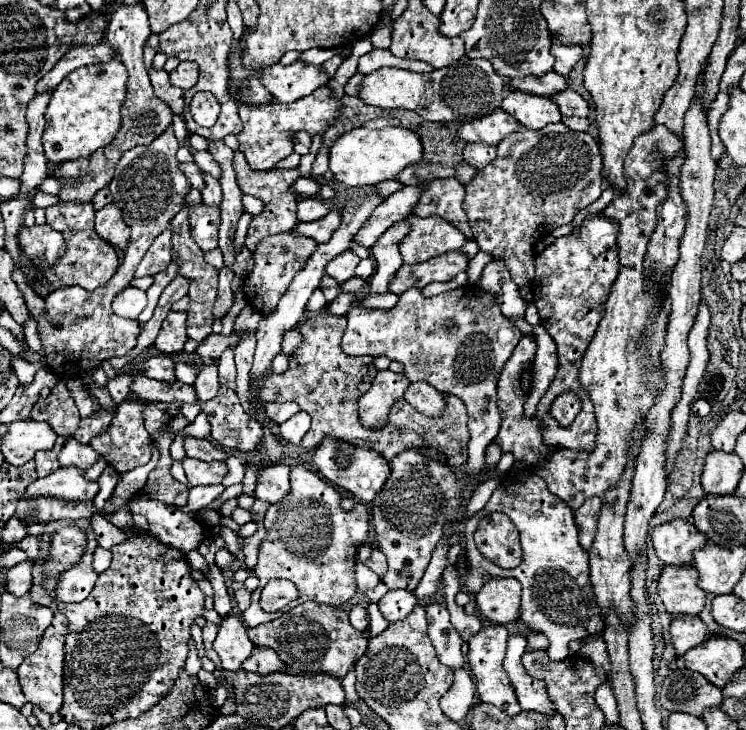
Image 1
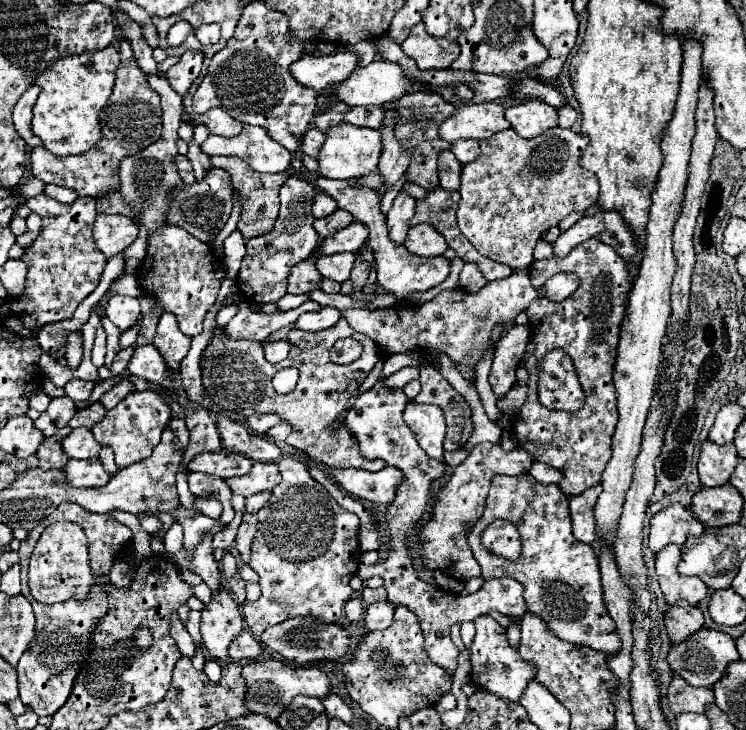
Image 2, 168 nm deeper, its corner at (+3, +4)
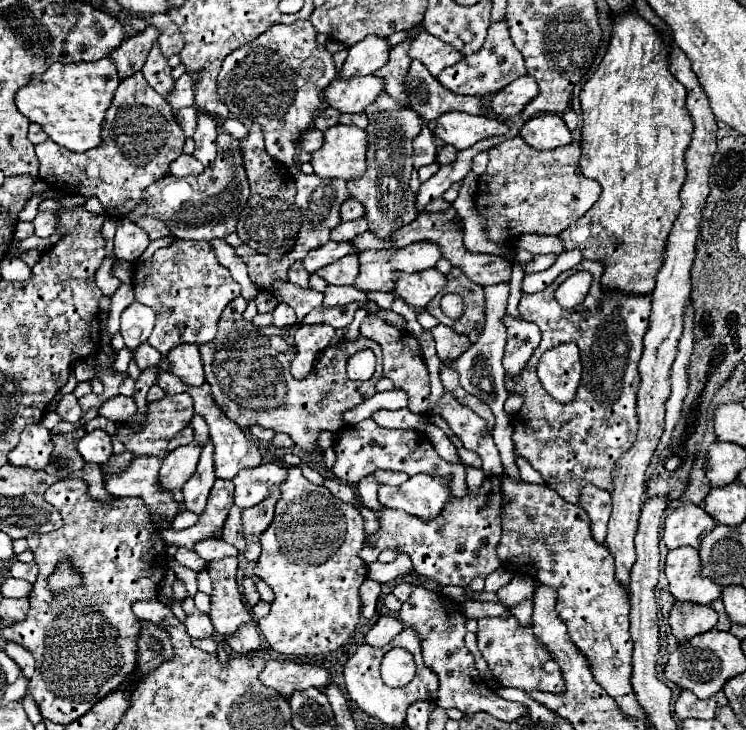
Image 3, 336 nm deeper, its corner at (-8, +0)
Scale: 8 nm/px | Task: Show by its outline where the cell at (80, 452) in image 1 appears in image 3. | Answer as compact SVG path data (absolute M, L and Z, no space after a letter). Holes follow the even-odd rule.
M93 430L89 434L85 434L79 444L77 444L79 454L83 456L85 462L95 462L95 464L105 464L113 450L111 450L111 436L103 430Z

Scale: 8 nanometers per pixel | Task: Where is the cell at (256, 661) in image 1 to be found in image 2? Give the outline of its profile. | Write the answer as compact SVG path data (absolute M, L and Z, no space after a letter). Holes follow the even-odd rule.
M240 632L236 640L228 646L228 654L234 662L244 662L244 660L254 660L256 656L262 654L262 644L252 636L252 632Z

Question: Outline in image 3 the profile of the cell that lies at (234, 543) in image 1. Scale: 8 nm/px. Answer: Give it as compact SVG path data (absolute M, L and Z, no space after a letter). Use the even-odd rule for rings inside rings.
M243 578L243 594L251 606L255 606L259 602L259 592L257 592L255 582L251 578Z

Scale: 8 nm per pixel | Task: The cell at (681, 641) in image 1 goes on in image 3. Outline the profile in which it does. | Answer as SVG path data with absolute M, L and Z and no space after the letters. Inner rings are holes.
M675 602L671 608L671 630L679 642L691 640L697 634L713 630L717 624L717 614L711 606Z

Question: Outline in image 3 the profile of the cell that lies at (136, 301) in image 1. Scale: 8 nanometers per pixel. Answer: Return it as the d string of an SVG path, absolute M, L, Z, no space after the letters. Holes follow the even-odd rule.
M133 302L121 314L121 336L127 348L137 348L147 340L155 324L155 312L145 304Z

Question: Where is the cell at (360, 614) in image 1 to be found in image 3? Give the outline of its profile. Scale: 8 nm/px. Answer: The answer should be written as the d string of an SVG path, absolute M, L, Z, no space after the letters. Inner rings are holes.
M365 580L361 584L361 612L365 618L371 618L375 614L375 606L377 606L377 598L381 592L381 584L375 580Z

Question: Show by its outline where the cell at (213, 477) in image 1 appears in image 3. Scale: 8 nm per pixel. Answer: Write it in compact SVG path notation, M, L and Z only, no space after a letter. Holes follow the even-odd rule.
M162 372L159 377L159 386L169 395L175 395L182 392L187 392L193 402L195 402L195 412L201 414L209 426L209 434L211 434L211 440L215 444L215 474L217 478L225 478L225 480L231 480L237 472L245 470L245 468L255 468L261 464L261 454L259 454L259 448L257 444L247 438L247 434L231 420L227 420L227 416L219 410L219 406L213 402L211 398L211 386L209 384L202 384L201 386L188 386L181 382L179 378L168 372Z

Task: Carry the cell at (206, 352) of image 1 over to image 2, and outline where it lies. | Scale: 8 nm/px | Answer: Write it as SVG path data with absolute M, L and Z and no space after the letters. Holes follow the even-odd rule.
M306 300L306 302L304 302L300 308L296 308L296 310L266 314L266 312L252 312L250 306L248 306L248 302L242 302L242 304L238 306L238 314L230 320L230 324L226 324L224 332L226 332L232 340L246 338L246 340L262 342L262 340L266 340L270 334L278 332L280 328L294 324L300 314L304 314L304 312L318 312L320 308L322 308L322 306L320 306L318 302Z

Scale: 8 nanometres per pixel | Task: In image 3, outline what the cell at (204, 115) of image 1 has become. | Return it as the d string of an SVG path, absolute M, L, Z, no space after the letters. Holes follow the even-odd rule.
M309 20L297 24L271 24L253 42L233 50L217 76L219 100L237 118L257 122L265 134L265 150L275 160L289 164L299 152L301 136L313 126L323 106L323 90L335 80L333 54L317 44Z

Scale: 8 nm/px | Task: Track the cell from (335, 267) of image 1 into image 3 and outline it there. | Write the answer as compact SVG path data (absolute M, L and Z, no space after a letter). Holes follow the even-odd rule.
M357 254L345 256L343 260L337 260L329 266L319 268L317 272L323 280L327 280L329 284L337 284L337 286L353 286L357 274L359 274L359 260Z

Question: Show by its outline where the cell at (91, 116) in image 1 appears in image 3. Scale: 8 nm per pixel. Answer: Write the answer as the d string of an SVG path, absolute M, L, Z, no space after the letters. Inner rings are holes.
M109 56L99 62L55 62L45 74L33 78L27 86L17 90L15 104L23 116L41 124L55 144L71 152L87 152L101 144L101 124L117 86L119 74L115 62Z

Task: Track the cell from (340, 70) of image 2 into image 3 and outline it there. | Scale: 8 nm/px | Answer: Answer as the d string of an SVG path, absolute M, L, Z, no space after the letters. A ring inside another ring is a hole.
M367 36L365 40L357 42L349 48L349 56L343 62L341 70L337 72L339 78L351 76L367 76L379 70L389 58L389 44L385 38Z

